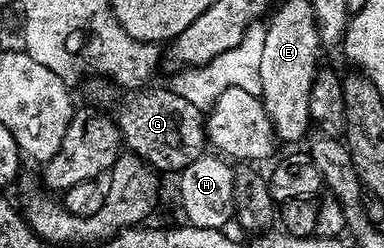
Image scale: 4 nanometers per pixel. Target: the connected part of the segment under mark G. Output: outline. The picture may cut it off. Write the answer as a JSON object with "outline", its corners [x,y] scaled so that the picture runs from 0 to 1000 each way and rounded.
{"outline":[[[333,355],[320,367],[323,379],[302,411],[302,448],[297,472],[302,508],[313,520],[313,552],[320,585],[341,617],[362,637],[375,637],[393,669],[404,669],[409,690],[451,685],[466,694],[484,681],[505,645],[516,645],[536,613],[536,476],[495,403],[464,387],[443,355],[427,363],[385,363],[396,355]]]}

